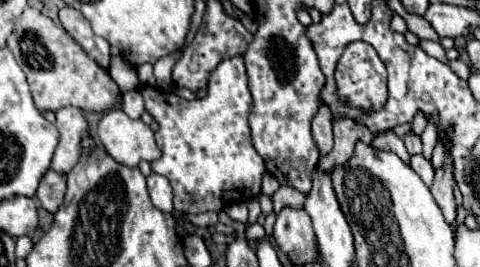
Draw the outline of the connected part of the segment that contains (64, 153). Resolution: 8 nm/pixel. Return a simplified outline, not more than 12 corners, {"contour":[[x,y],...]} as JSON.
{"contour":[[78,107],[56,111],[60,143],[52,169],[66,175],[82,157],[88,123]]}

